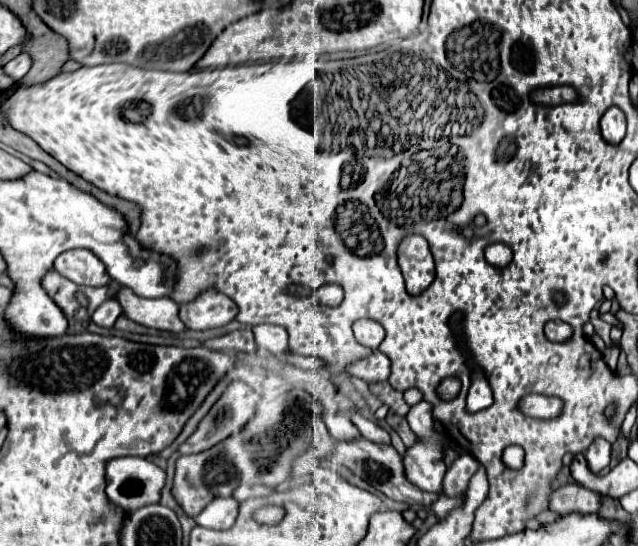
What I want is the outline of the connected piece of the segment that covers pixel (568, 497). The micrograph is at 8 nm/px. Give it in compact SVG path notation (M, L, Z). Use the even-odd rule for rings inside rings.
M564 485L554 491L550 509L558 511L562 515L568 515L568 513L588 515L588 513L598 511L598 505L600 505L598 493L594 493L582 485Z

